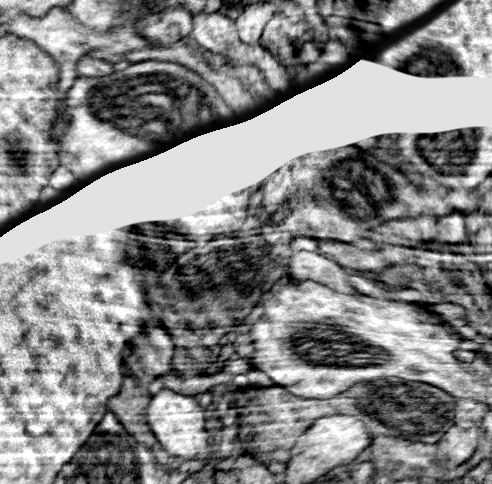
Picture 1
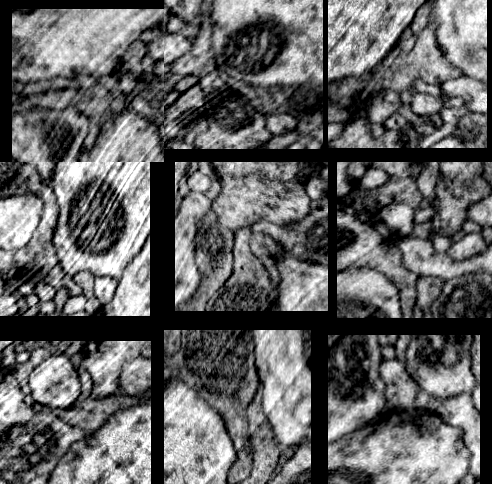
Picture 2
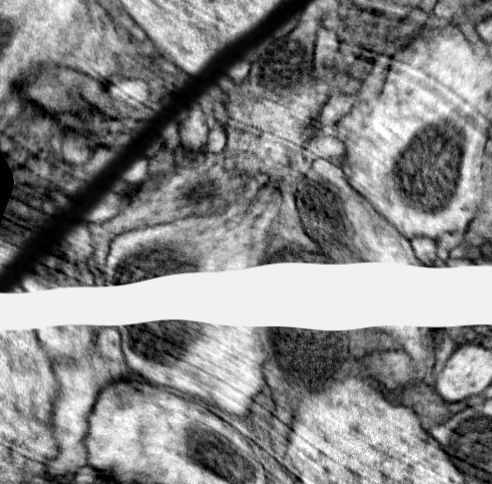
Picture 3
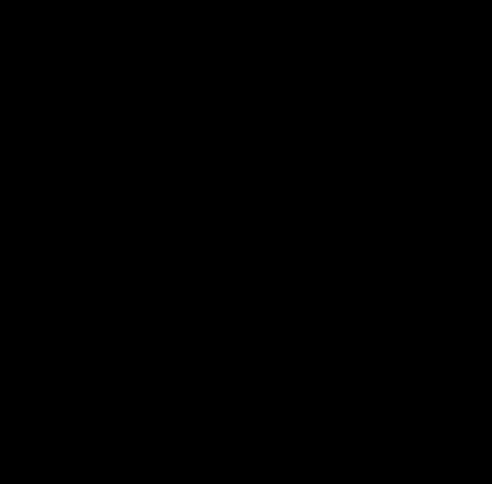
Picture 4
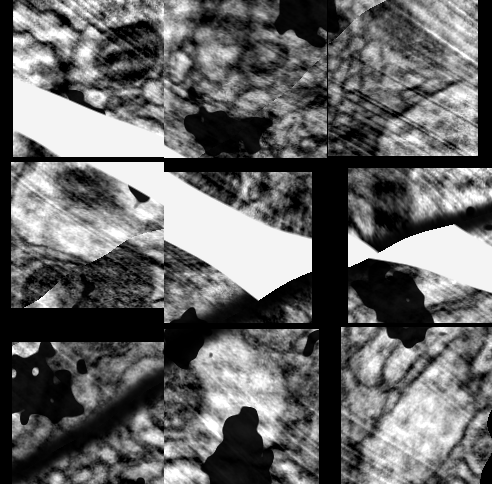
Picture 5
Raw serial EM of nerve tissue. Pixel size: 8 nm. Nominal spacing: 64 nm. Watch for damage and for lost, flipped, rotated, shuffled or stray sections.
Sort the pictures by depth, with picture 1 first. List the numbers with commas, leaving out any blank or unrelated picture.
1, 3, 2, 5

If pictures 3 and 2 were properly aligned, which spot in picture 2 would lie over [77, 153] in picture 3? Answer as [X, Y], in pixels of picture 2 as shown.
[472, 141]

